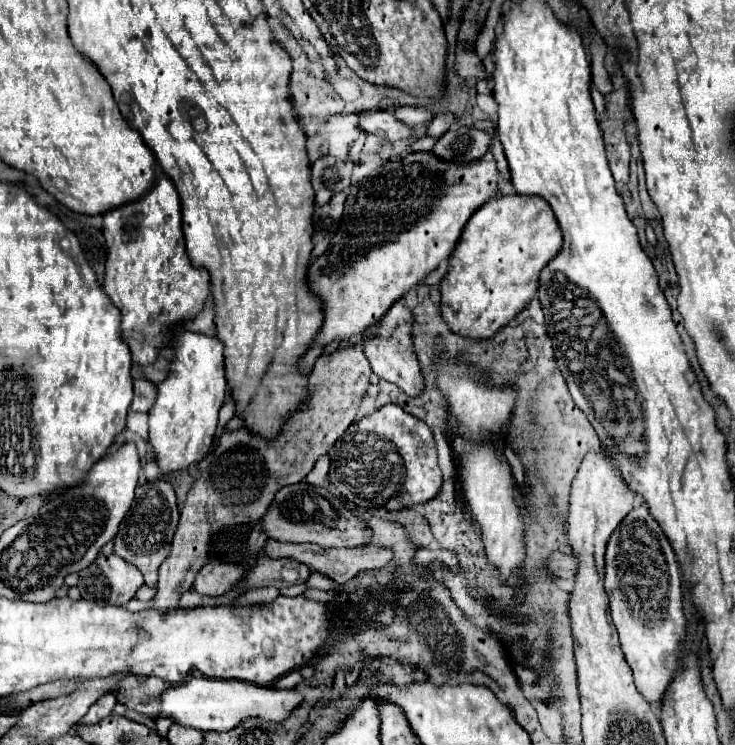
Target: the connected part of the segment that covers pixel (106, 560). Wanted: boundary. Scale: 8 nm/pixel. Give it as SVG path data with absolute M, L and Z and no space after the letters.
M98 555L96 561L78 575L76 587L82 599L98 601L100 605L126 605L144 585L142 573L118 555Z

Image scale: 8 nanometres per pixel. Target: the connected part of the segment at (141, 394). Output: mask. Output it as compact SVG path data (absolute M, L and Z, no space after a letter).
M136 379L134 381L134 399L130 409L148 413L156 401L156 385L148 379Z

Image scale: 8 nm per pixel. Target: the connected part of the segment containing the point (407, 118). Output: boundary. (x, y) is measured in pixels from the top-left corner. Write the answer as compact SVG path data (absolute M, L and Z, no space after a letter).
M396 107L394 117L404 125L424 125L432 119L432 113L420 107Z

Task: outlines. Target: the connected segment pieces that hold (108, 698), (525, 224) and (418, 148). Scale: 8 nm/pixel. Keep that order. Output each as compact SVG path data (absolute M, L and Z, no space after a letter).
M106 693L104 697L100 697L100 699L90 707L90 711L82 717L82 721L80 721L78 725L94 725L94 723L102 721L102 717L108 717L108 715L112 713L114 705L116 705L116 697L114 697L112 693Z
M506 195L482 205L466 223L462 237L450 255L450 267L440 283L440 313L450 331L462 337L488 339L508 325L526 303L530 303L538 289L538 275L544 265L556 257L562 247L562 233L550 205L540 197Z
M424 136L413 142L408 149L410 152L430 152L432 151L436 141L438 141L438 138L435 139L433 137Z

